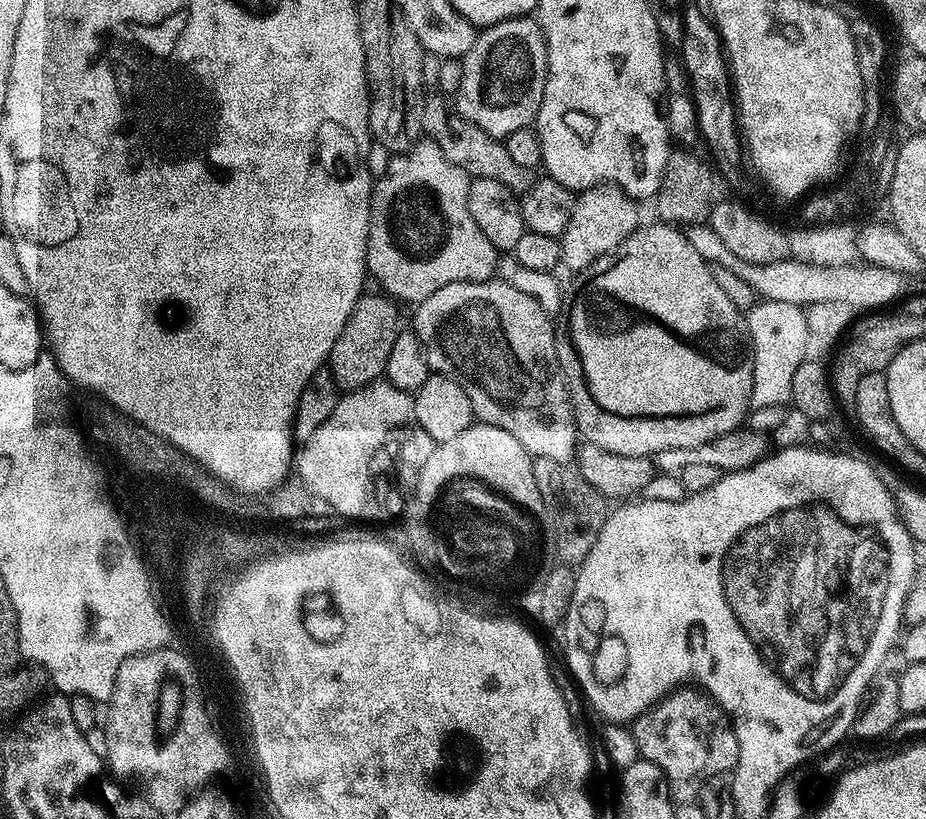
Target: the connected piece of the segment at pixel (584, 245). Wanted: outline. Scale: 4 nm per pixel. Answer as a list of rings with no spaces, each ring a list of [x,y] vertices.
[[[605,182],[595,184],[593,188],[585,188],[573,199],[570,222],[566,222],[566,230],[558,237],[561,265],[565,269],[568,267],[573,274],[579,274],[590,267],[598,258],[602,258],[602,254],[617,248],[630,233],[641,227],[642,219],[640,220],[640,212],[636,207],[638,207],[637,201],[633,197],[627,196],[616,184]]]

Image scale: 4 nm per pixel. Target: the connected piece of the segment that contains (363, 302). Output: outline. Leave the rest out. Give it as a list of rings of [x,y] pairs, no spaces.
[[[384,294],[368,295],[361,295],[354,310],[350,310],[350,318],[346,318],[346,326],[342,326],[342,334],[338,334],[338,342],[334,342],[326,361],[340,390],[361,388],[381,379],[386,373],[386,362],[390,362],[390,349],[402,330],[397,301]]]

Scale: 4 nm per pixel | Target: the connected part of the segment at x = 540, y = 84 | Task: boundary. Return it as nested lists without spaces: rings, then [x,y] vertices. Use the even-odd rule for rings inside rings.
[[[517,16],[515,20],[487,25],[462,63],[462,82],[454,93],[454,111],[459,116],[474,122],[474,126],[486,130],[495,140],[535,125],[548,77],[548,43],[544,41],[539,19]]]

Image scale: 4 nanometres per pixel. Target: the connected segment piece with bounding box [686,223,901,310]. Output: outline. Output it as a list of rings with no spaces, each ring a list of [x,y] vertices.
[[[707,223],[691,225],[686,235],[690,246],[694,246],[694,250],[698,250],[698,254],[702,254],[702,258],[708,261],[709,265],[730,270],[735,277],[742,278],[743,282],[750,286],[754,296],[761,301],[786,302],[801,309],[805,306],[847,306],[861,310],[876,310],[881,307],[879,304],[884,304],[891,298],[892,292],[900,288],[901,277],[897,273],[875,266],[827,268],[810,265],[795,258],[765,264],[742,262],[742,258],[732,253]]]

